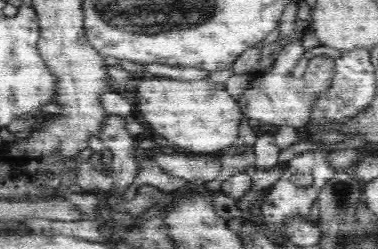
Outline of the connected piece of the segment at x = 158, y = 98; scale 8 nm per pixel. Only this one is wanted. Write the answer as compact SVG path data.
M140 75L136 77L136 111L151 129L163 135L174 149L189 152L222 151L238 145L238 125L242 113L236 100L225 88L209 77L197 81L179 81L167 77Z

